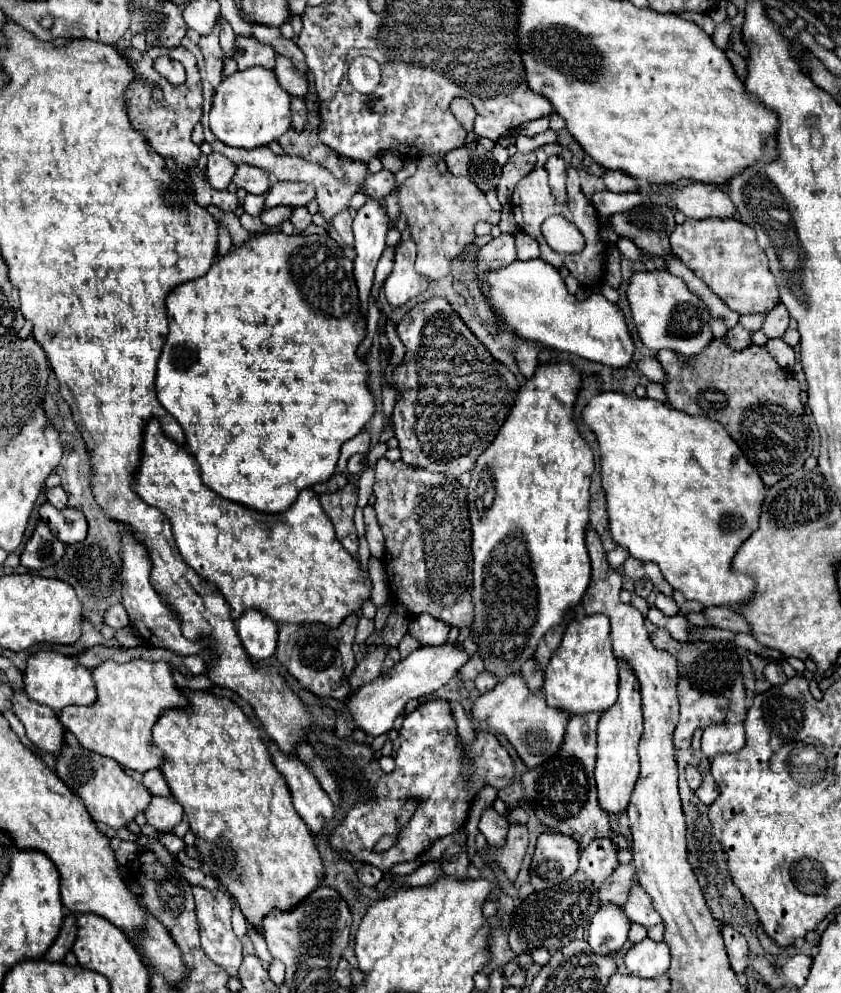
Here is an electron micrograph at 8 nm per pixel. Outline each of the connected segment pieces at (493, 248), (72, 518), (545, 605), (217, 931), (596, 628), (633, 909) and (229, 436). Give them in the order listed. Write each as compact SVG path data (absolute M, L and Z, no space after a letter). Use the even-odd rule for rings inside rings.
M501 234L481 248L481 252L479 252L479 272L481 272L481 264L501 268L501 266L511 264L513 260L517 260L513 234Z
M45 502L41 504L39 514L41 514L41 520L53 530L53 534L65 544L81 542L87 534L85 516L79 510L73 510L73 508L57 510L55 506Z
M569 364L537 366L535 376L519 390L515 406L497 438L479 456L471 472L471 484L467 486L473 530L471 600L475 606L469 640L477 644L477 654L485 662L485 672L493 674L497 682L517 674L535 654L541 638L573 614L591 580L585 530L589 522L589 484L595 462L593 452L579 436L573 422L579 378L579 372Z
M191 886L191 888L193 888L193 896L195 896L195 914L197 914L197 922L199 922L201 948L209 960L213 960L221 968L225 968L231 976L235 976L243 962L243 954L241 954L241 940L235 936L235 932L231 928L233 900L221 888L217 888L217 890L207 890L203 886Z
M593 614L567 624L561 648L557 648L545 670L545 702L569 714L605 712L617 700L617 660L611 652L611 626L607 616Z
M633 880L633 884L631 884L631 890L629 890L629 896L627 896L627 904L623 906L623 912L631 922L637 922L645 928L661 922L659 914L653 910L653 904L651 904L649 896L643 892L643 888L639 886L637 880Z
M261 232L241 246L233 246L225 256L215 260L211 270L195 280L175 286L167 294L169 336L157 364L157 398L163 408L177 418L185 432L185 444L201 468L201 480L219 496L259 512L285 512L303 488L325 482L335 472L341 444L357 436L375 412L373 396L367 390L367 370L357 356L357 346L365 336L365 320L359 316L357 288L353 280L353 262L341 248L329 248L317 234L283 234Z

